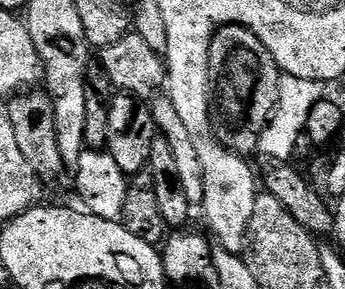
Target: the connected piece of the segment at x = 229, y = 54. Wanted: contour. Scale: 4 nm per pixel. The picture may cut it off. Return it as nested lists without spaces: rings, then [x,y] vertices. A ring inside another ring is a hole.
[[[221,24],[212,36],[208,55],[208,82],[211,88],[212,131],[231,152],[255,153],[259,136],[276,108],[279,98],[280,68],[249,28]]]

